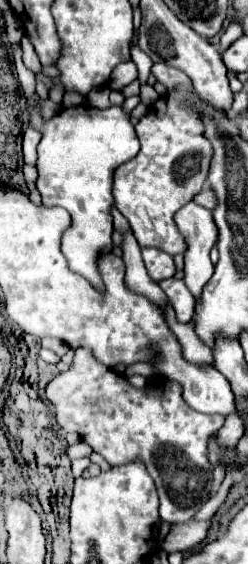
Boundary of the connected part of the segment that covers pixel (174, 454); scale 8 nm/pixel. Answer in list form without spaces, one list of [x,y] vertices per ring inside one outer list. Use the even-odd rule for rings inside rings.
[[[77,349],[73,367],[67,373],[57,375],[45,389],[45,397],[55,405],[55,417],[59,427],[65,433],[77,433],[83,443],[87,443],[93,451],[103,455],[103,459],[117,467],[127,465],[133,461],[141,461],[147,469],[147,473],[153,477],[159,499],[161,499],[161,519],[167,523],[187,523],[193,519],[193,515],[201,509],[201,505],[209,499],[207,487],[211,483],[211,463],[207,455],[207,445],[213,433],[217,433],[225,421],[221,415],[205,415],[191,409],[181,395],[181,385],[159,377],[159,385],[151,391],[147,387],[135,389],[123,375],[119,375],[115,369],[107,369],[103,363],[99,363],[89,349]]]

